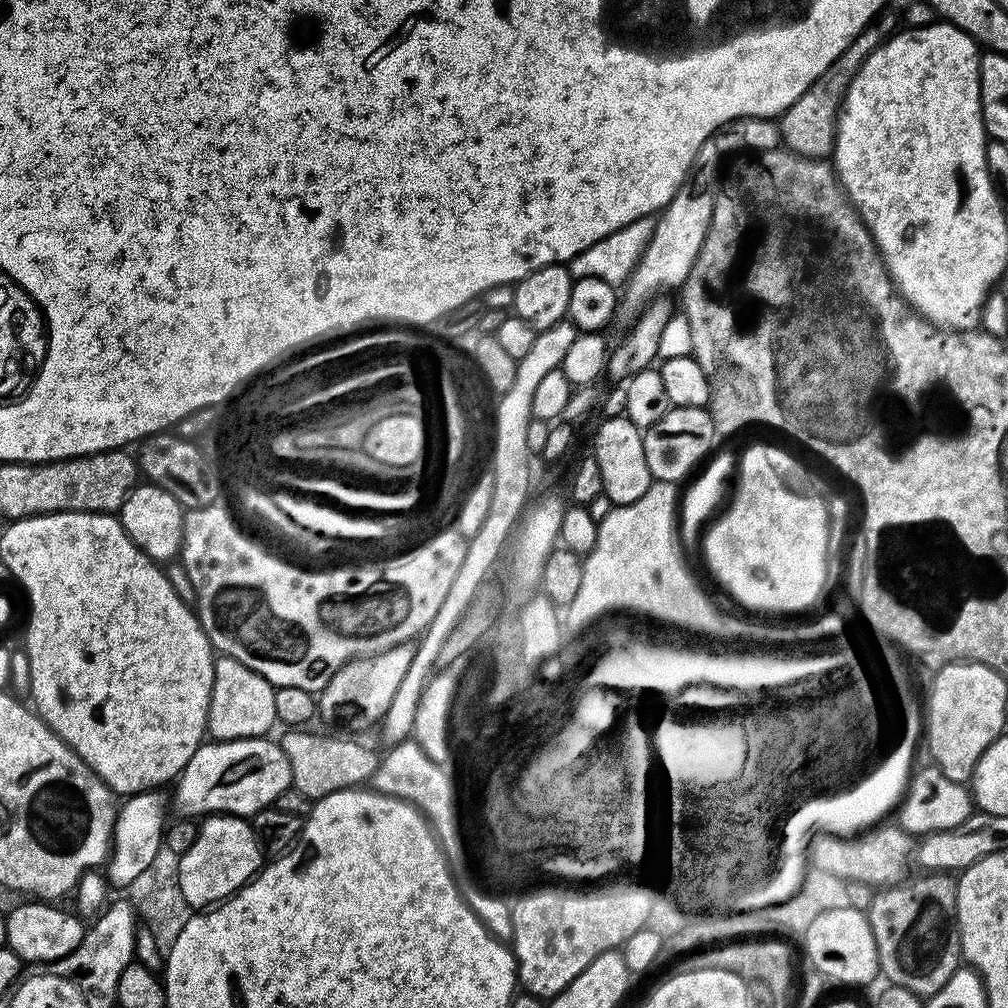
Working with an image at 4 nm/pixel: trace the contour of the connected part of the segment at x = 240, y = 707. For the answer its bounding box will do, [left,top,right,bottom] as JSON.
[207,654,277,741]

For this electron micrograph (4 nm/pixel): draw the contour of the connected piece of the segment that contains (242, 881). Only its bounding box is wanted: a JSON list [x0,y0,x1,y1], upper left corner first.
[178,814,262,910]

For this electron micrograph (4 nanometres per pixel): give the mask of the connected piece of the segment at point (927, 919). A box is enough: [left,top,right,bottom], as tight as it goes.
[866,872,961,996]

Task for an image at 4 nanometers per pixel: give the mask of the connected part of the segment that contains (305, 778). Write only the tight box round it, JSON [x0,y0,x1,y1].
[279,730,380,801]

